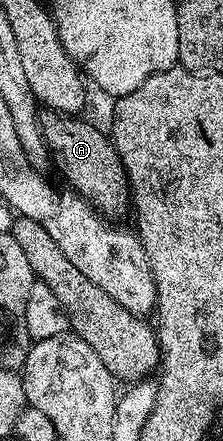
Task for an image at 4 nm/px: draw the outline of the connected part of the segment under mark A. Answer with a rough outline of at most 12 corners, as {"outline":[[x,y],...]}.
{"outline":[[42,110],[51,163],[102,216],[131,207],[112,138]]}

